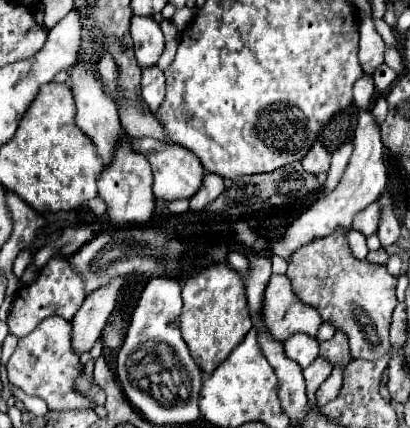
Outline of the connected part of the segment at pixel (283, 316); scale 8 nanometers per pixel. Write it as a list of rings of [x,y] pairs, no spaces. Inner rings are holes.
[[[271,275],[269,289],[265,289],[265,323],[273,337],[287,341],[295,333],[315,337],[321,327],[321,317],[295,295],[287,275]]]

